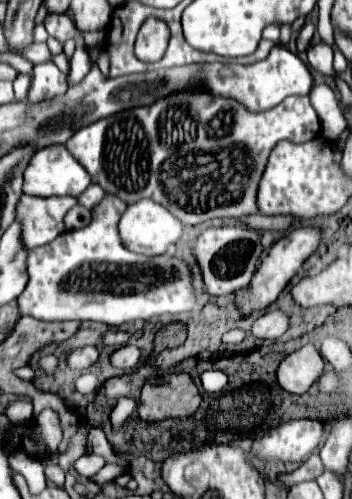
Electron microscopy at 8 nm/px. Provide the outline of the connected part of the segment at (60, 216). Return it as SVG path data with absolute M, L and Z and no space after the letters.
M24 194L18 204L18 218L22 220L22 242L26 248L44 246L60 236L66 230L64 216L76 204L78 198L72 196L38 198Z

